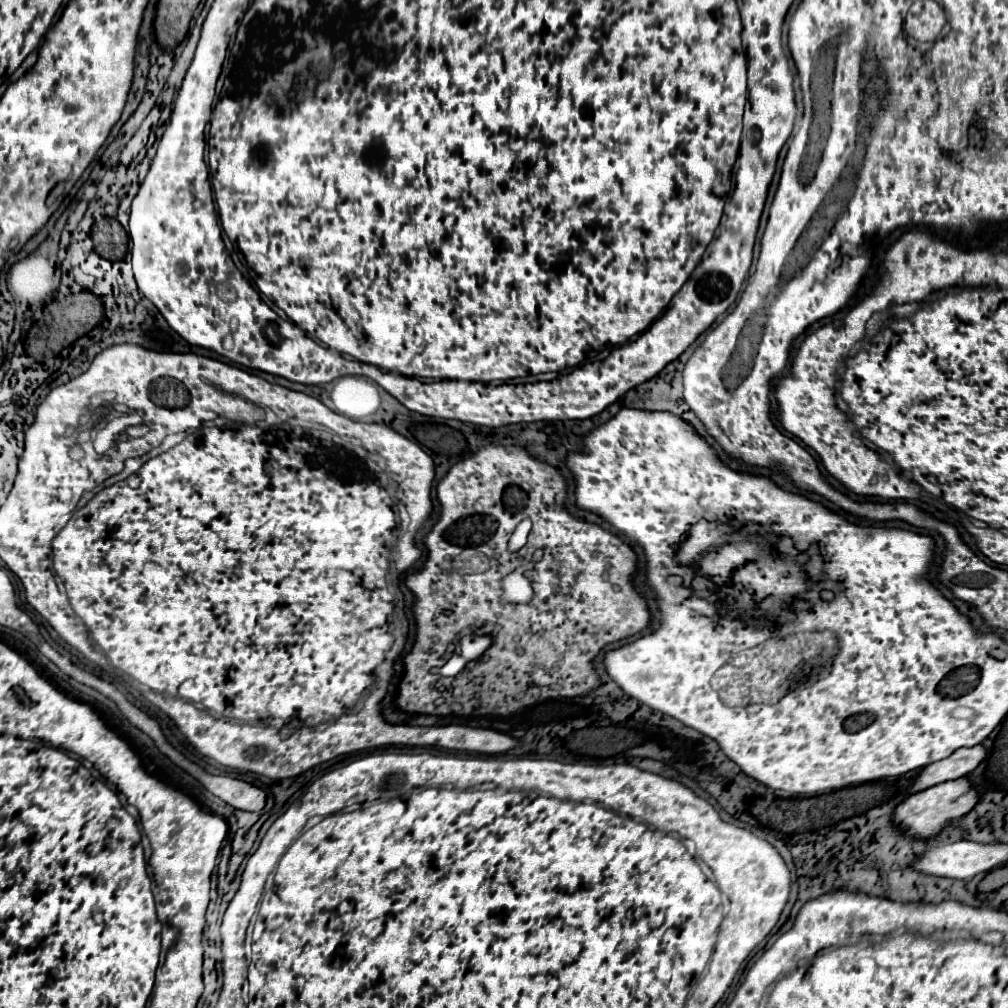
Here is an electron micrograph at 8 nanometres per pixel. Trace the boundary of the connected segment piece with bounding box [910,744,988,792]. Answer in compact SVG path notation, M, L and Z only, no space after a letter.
M982 744L972 746L972 748L960 748L952 756L926 766L920 772L920 776L914 780L910 792L918 792L918 790L924 790L928 786L942 784L942 782L966 776L974 768L978 768L978 764L982 764L986 760L986 756L988 756L988 752Z

